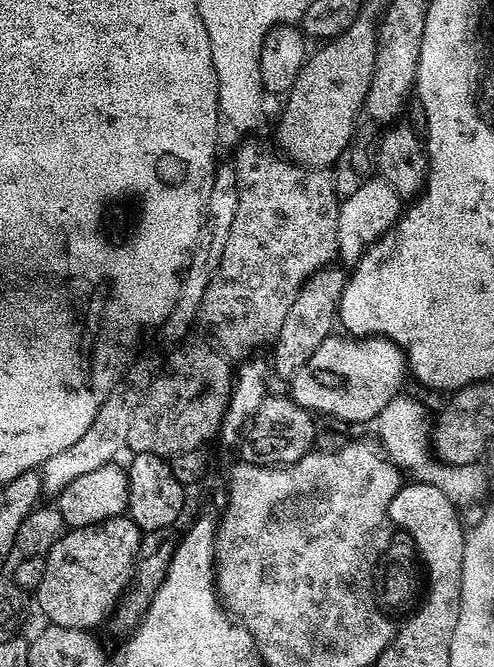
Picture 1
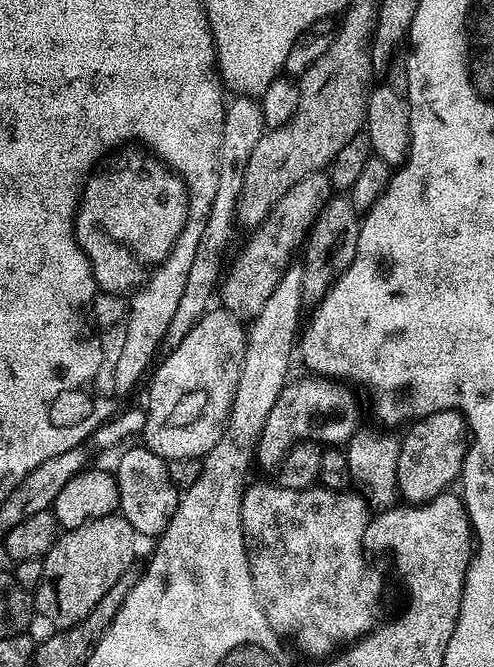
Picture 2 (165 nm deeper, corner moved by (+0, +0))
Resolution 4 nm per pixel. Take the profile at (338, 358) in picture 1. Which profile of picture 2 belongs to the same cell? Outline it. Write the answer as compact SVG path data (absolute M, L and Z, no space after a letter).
M308 379L312 380L300 380L297 384L289 382L278 394L278 402L274 402L274 410L270 410L270 418L266 418L266 426L256 443L254 460L257 465L279 469L288 452L297 444L319 442L324 446L344 446L356 435L356 419L360 412L356 409L355 400L340 389L343 387L327 379Z

